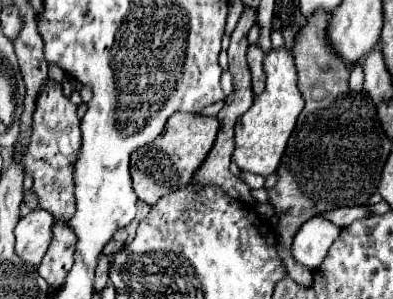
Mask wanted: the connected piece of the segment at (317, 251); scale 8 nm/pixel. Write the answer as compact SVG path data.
M321 215L305 221L293 237L291 245L293 259L311 271L317 269L323 257L327 255L331 243L339 237L339 233L341 229L335 227L329 219L323 219Z

